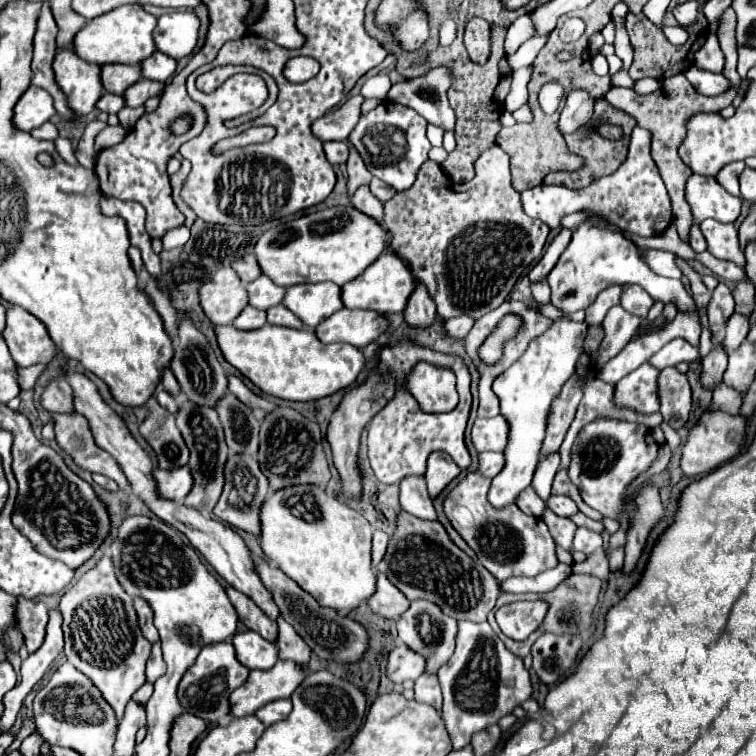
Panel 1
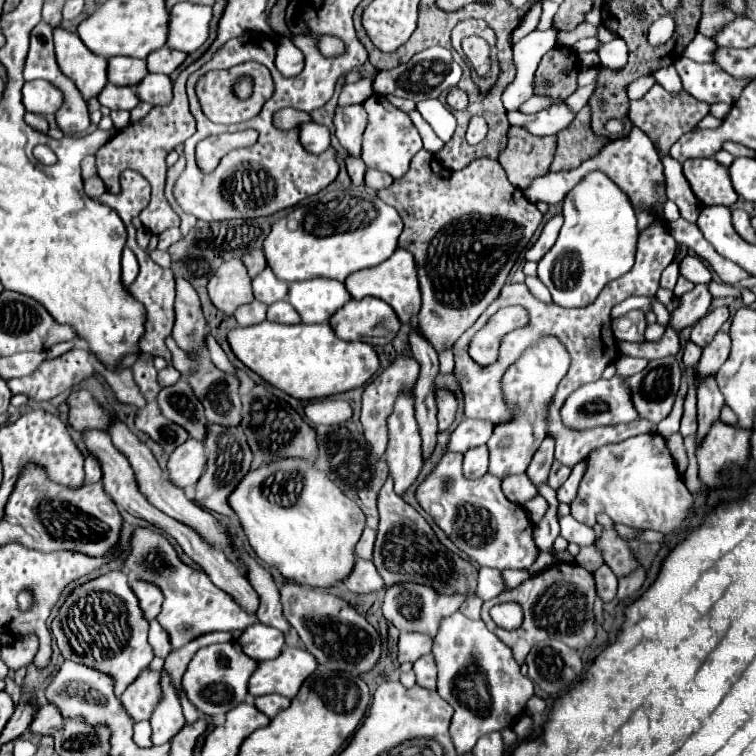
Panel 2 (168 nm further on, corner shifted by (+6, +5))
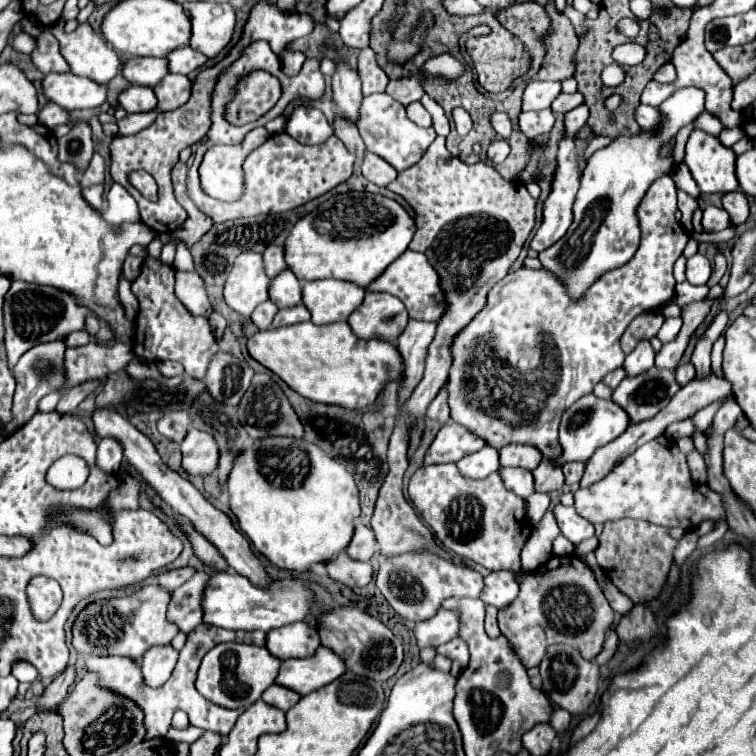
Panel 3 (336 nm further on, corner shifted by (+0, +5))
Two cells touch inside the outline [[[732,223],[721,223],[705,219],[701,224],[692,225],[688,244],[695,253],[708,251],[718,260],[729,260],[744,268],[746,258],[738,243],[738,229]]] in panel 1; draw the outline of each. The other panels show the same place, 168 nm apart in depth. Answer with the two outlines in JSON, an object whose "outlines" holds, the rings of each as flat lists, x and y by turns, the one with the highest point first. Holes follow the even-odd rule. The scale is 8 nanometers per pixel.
{"outlines":[[[705,219,698,227,706,240,706,251,718,260,729,260,744,268,746,258,739,247,738,229,732,223]],[[698,224,692,225,692,227,690,228,688,244,689,247,691,247,693,251,695,251,695,253,703,253,706,251,706,240,704,238,704,235,701,234]]]}

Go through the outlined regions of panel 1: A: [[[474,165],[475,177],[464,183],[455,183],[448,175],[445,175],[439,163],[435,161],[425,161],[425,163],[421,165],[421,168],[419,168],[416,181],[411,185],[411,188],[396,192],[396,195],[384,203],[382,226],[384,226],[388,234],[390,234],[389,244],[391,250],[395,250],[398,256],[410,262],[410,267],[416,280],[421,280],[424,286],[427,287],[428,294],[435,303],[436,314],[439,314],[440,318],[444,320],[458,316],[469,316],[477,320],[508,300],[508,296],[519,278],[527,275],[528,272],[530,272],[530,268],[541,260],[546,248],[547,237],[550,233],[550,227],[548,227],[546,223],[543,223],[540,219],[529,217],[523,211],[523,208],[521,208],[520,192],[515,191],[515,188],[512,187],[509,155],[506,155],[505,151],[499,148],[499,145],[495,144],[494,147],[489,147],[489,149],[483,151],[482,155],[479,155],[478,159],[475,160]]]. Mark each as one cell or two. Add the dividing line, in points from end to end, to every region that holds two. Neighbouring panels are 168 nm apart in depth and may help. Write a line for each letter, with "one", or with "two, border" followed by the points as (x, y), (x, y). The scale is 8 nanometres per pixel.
A: one

